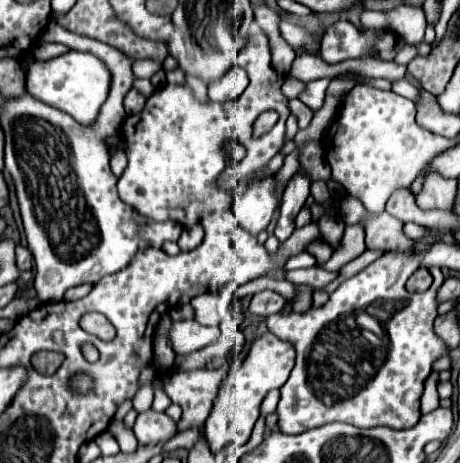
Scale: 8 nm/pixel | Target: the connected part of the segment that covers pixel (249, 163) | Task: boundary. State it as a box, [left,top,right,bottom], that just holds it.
[118,28,290,228]

